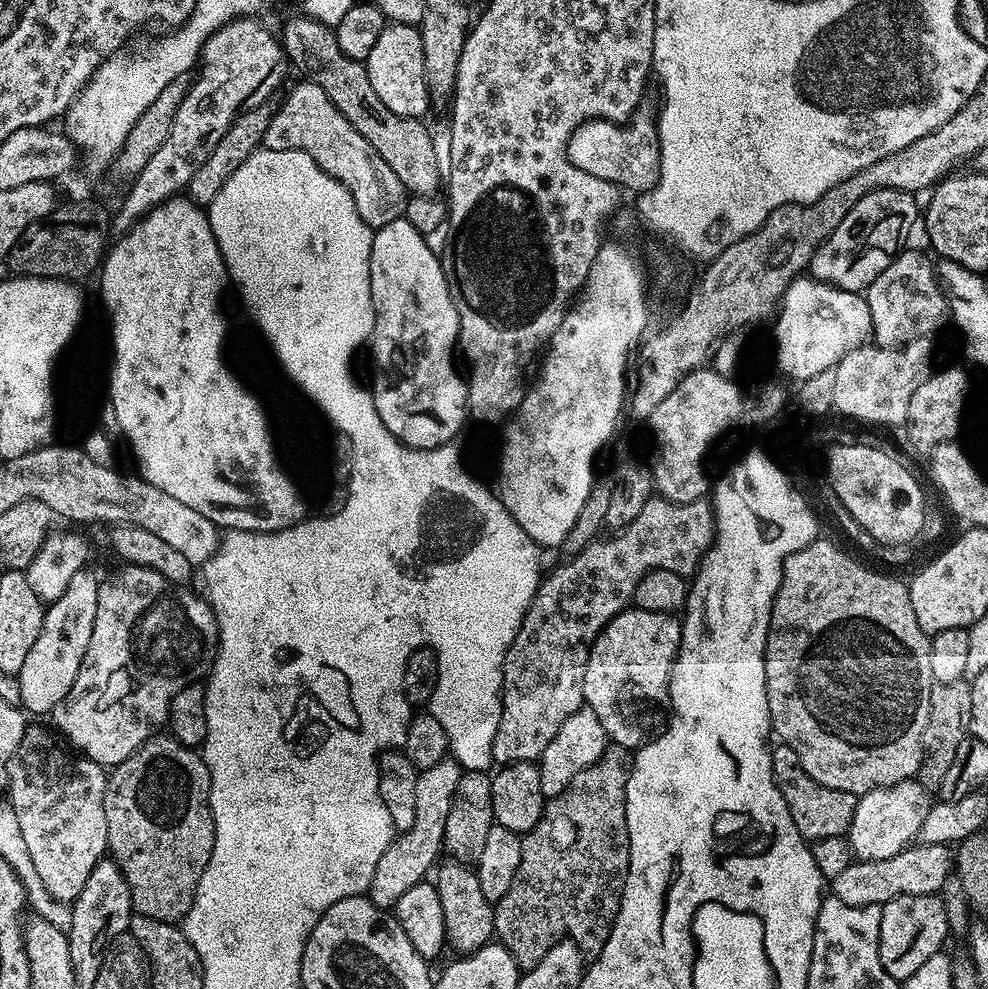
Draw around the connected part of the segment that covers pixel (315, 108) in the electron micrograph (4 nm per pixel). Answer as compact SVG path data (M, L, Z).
M311 82L296 84L288 92L288 97L273 111L270 124L266 126L263 147L270 150L302 149L326 174L330 174L354 198L358 214L366 221L369 228L375 230L390 222L401 219L404 215L406 193L398 174L382 162L382 158L362 138L350 122L326 98L326 90Z

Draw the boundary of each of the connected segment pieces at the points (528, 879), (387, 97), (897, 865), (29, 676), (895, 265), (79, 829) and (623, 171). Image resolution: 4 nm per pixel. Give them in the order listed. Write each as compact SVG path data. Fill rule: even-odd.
M609 743L608 749L602 754L602 758L598 758L598 762L594 762L594 766L582 770L582 774L578 774L574 778L574 782L570 782L570 786L566 786L566 790L562 794L551 797L545 803L542 818L538 818L538 822L529 832L523 833L520 841L520 845L522 846L522 862L518 862L518 874L514 874L514 882L510 882L510 890L506 890L506 894L502 894L502 898L495 901L494 904L496 914L495 939L503 944L506 950L516 959L516 964L520 970L527 970L535 966L538 962L542 962L545 954L559 940L573 940L580 947L585 957L588 958L599 956L602 946L606 946L606 938L610 938L612 923L616 920L616 915L620 913L620 895L624 892L624 883L628 877L626 786L632 773L633 759L633 753L629 749L623 748L621 744Z
M389 23L378 34L378 42L374 50L370 50L366 61L370 86L374 86L374 94L382 98L386 110L394 110L394 114L414 118L427 117L430 101L426 86L426 62L422 58L422 38L419 27L410 24Z
M916 842L894 854L894 858L861 860L848 864L846 870L838 874L838 878L830 881L830 892L846 906L883 906L886 902L906 894L931 896L939 893L947 876L953 872L954 856L949 845Z
M85 570L70 578L70 586L66 586L62 598L47 605L38 642L34 642L30 654L26 654L26 662L18 674L19 703L28 712L51 713L58 702L62 702L62 698L70 694L70 686L74 686L74 678L78 678L78 670L82 666L86 646L90 646L90 634L94 634L94 614L98 614L99 589L98 576L91 570Z
M901 251L874 278L874 282L866 289L868 309L872 315L872 328L874 329L875 343L880 346L887 345L892 336L888 327L893 324L896 328L920 328L916 330L928 330L931 324L936 324L946 316L946 301L944 289L936 279L936 270L933 261L928 261L920 252Z
M34 726L26 728L24 737L9 760L6 796L14 806L14 815L18 817L26 850L30 850L30 859L34 861L34 867L38 869L46 890L55 900L71 902L78 898L78 894L82 894L82 886L86 886L90 870L94 870L96 863L105 859L108 852L104 791L108 785L109 773L105 765L95 764L83 754L73 754L49 732Z
M641 106L632 113L630 123L624 126L629 128L611 120L587 120L570 134L568 160L578 166L578 170L586 170L586 174L594 174L594 178L602 178L621 189L629 188L633 194L648 192L660 177L660 139L656 133L656 122L653 109L651 112L647 106Z

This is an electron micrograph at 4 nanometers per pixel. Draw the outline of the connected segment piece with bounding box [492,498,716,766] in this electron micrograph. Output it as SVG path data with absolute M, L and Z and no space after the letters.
M659 498L649 499L642 512L634 517L624 528L613 531L610 536L603 538L595 538L589 541L588 545L581 552L571 553L567 557L565 564L560 564L552 573L545 575L541 579L540 585L536 587L534 598L530 602L530 606L524 611L522 618L522 626L518 630L518 634L514 638L514 642L510 642L510 650L506 650L506 658L504 659L504 690L500 694L502 702L502 718L498 722L498 734L494 734L494 746L492 747L492 758L497 765L517 764L518 762L536 762L539 761L542 750L546 750L546 746L550 746L550 738L554 738L554 734L558 734L558 726L562 726L562 722L566 722L566 718L570 718L570 714L574 714L579 708L585 707L584 702L584 675L586 674L586 662L588 655L592 649L592 643L596 641L596 635L610 623L611 620L624 611L625 608L632 604L632 595L638 582L652 568L661 568L662 570L670 570L678 573L679 576L688 578L699 568L701 560L704 559L704 553L708 551L708 547L712 544L712 538L716 535L716 517L712 514L711 503L707 499L695 500L689 504L675 504L669 500L661 500Z

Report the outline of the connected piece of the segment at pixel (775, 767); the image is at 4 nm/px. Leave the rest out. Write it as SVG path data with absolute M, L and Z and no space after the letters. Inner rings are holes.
M777 743L771 749L772 776L776 785L782 789L790 814L794 818L794 826L804 835L805 840L815 842L822 838L834 838L844 836L847 833L850 822L854 818L857 797L849 792L834 790L830 786L822 786L802 770L798 762L798 754L790 750L790 746Z

